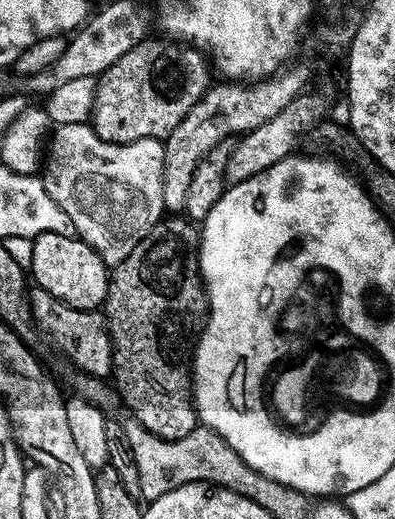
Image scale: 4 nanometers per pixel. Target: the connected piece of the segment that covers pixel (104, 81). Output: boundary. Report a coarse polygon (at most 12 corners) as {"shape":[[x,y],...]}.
{"shape":[[148,37],[98,76],[110,143],[166,139],[207,92],[208,56]]}

